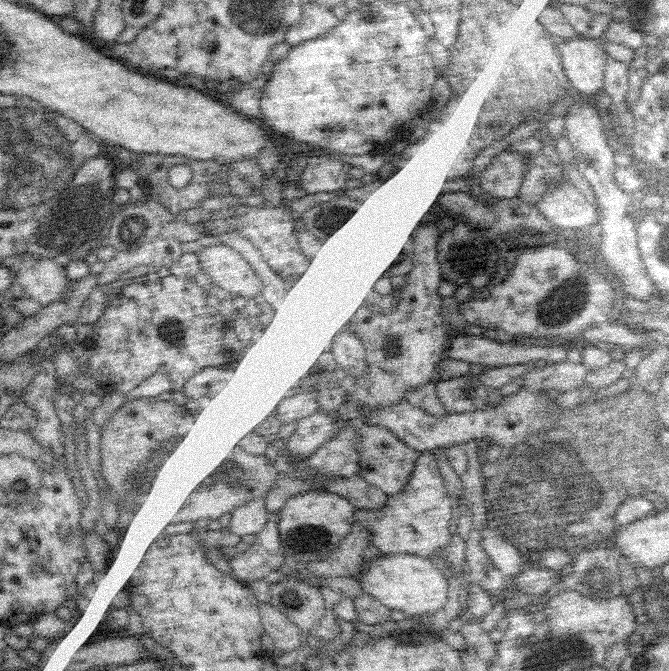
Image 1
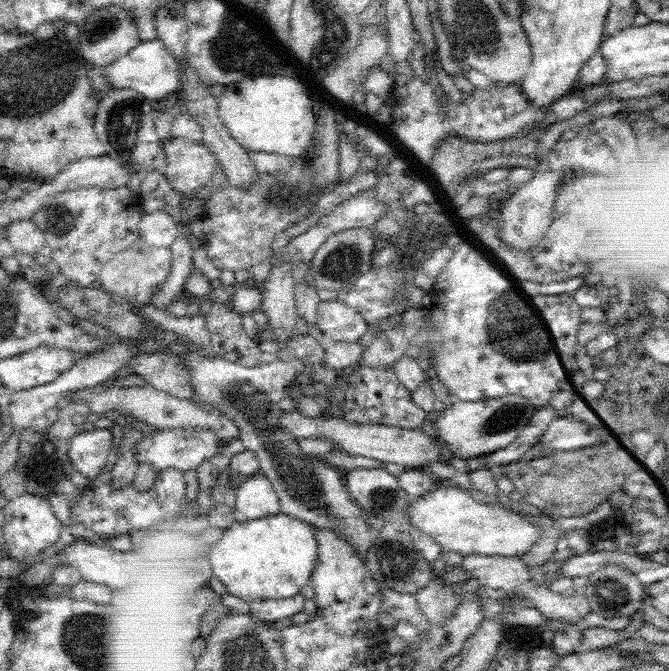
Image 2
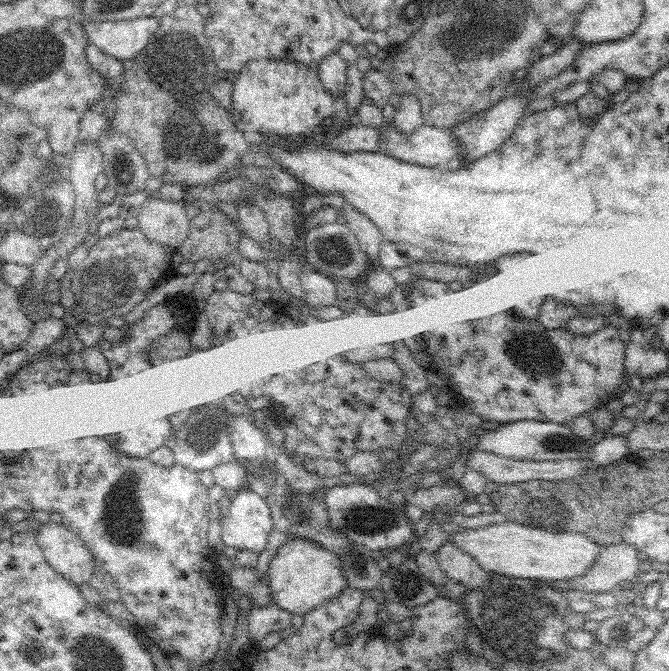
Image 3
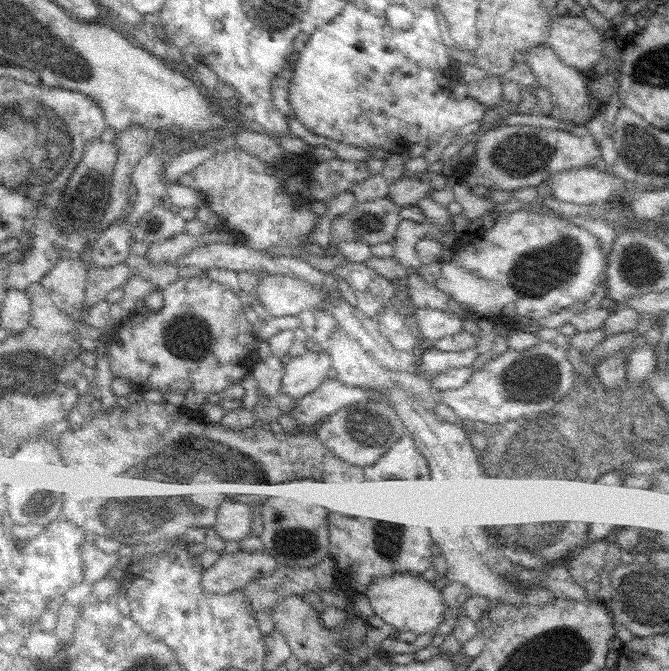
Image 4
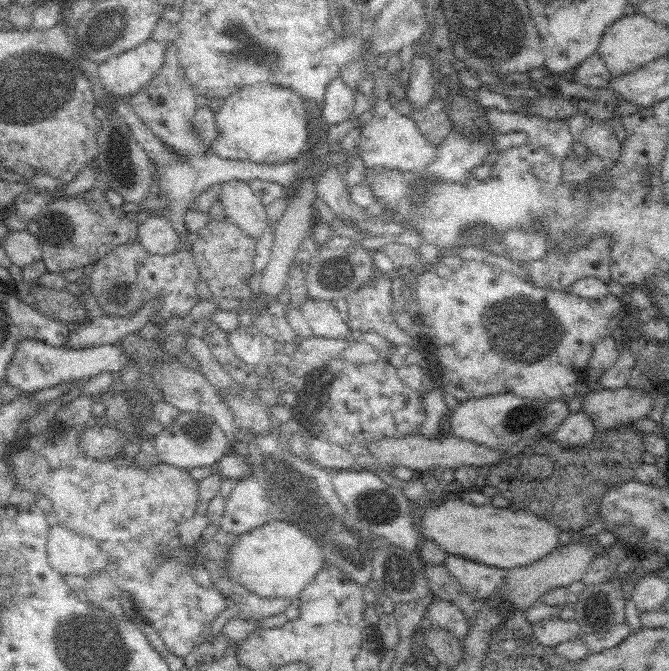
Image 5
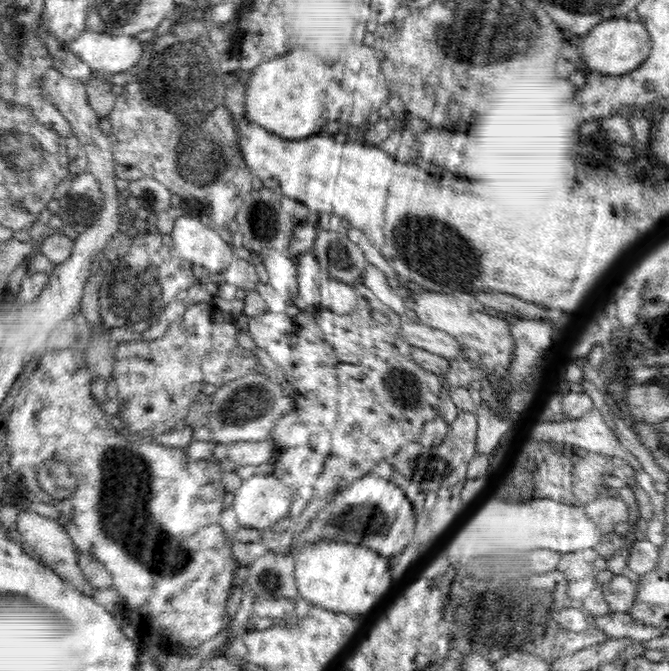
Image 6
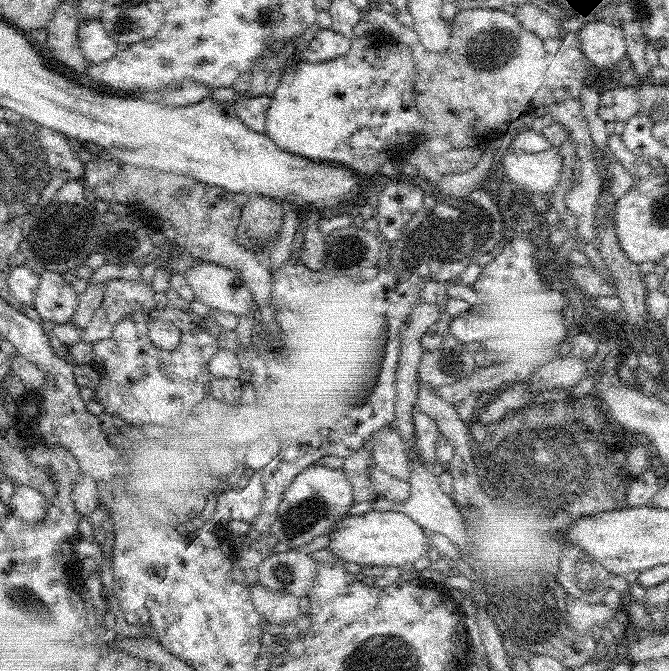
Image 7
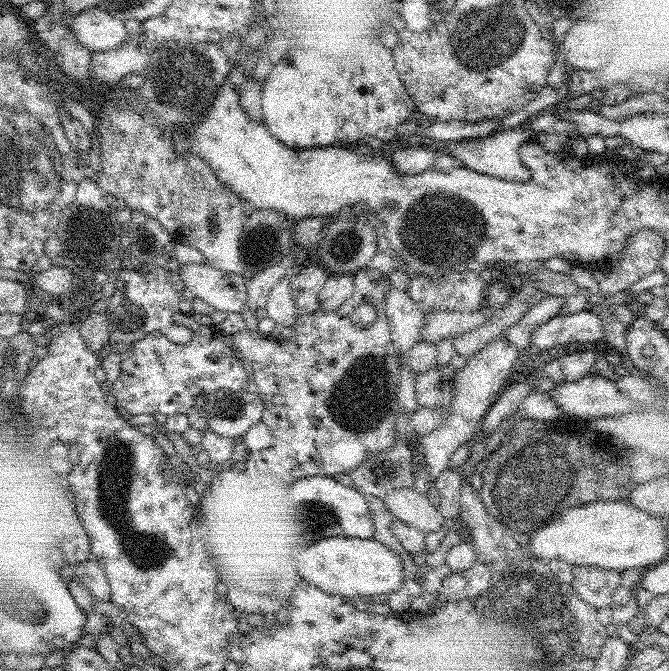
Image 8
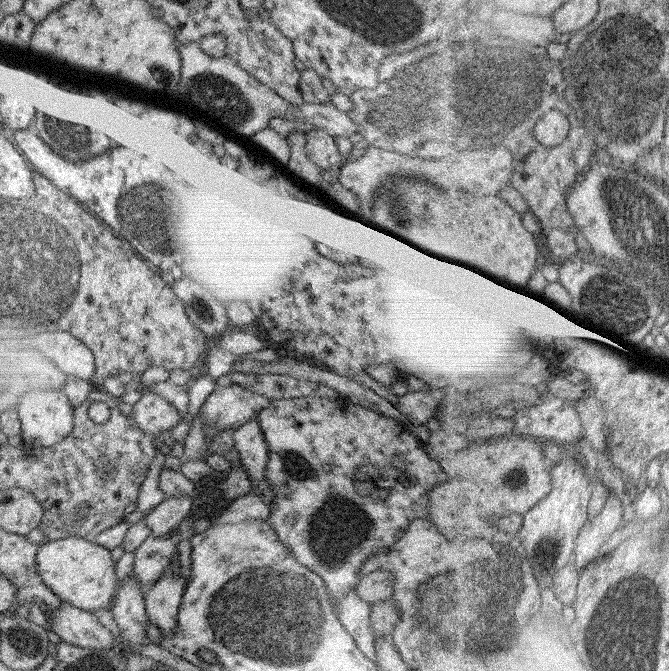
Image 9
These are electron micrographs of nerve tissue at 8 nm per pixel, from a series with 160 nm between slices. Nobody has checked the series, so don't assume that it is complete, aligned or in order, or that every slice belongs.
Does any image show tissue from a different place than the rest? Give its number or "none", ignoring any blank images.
9

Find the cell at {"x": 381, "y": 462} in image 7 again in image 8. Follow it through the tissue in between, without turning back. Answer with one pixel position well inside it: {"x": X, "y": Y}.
{"x": 413, "y": 509}

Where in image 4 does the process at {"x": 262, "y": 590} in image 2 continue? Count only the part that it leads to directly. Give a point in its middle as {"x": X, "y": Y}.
{"x": 404, "y": 603}

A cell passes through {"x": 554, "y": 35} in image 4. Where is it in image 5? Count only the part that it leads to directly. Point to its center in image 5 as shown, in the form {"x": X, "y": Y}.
{"x": 630, "y": 43}

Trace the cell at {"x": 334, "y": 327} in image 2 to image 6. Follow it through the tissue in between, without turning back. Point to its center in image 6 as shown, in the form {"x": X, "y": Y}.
{"x": 338, "y": 297}

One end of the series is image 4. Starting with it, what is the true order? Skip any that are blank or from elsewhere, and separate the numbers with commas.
4, 1, 7, 8, 6, 3, 5, 2

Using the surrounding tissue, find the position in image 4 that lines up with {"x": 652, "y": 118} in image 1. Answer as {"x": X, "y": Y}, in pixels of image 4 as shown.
{"x": 640, "y": 87}

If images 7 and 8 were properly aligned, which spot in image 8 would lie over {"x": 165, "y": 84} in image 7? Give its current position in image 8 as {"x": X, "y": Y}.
{"x": 172, "y": 62}

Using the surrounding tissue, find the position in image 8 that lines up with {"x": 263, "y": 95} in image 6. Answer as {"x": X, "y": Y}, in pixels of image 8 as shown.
{"x": 266, "y": 106}

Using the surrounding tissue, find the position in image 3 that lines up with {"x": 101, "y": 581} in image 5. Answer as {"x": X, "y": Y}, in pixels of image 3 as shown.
{"x": 105, "y": 594}

